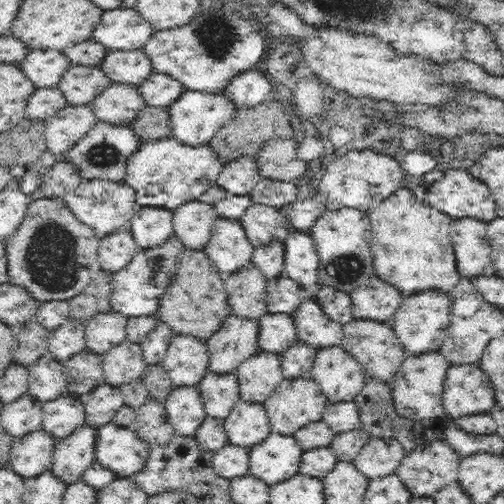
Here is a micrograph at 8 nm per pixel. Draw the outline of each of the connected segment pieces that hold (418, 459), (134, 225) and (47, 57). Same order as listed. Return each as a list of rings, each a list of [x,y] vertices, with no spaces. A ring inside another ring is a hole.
[[[440,439],[405,455],[395,473],[412,498],[431,497],[457,480],[460,461],[456,451]]]
[[[138,207],[128,225],[138,250],[161,247],[174,241],[173,211],[160,207]]]
[[[32,50],[20,62],[22,73],[28,76],[34,89],[52,88],[59,84],[62,74],[69,69],[68,59],[62,52],[50,50]]]

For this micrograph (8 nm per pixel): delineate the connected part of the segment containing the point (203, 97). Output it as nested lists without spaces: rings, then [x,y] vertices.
[[[183,91],[181,96],[167,109],[170,136],[186,145],[207,145],[220,126],[234,117],[235,112],[235,105],[223,94]]]

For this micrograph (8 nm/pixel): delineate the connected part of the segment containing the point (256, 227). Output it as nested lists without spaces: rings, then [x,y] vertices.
[[[253,204],[239,221],[254,248],[263,247],[276,239],[276,231],[287,220],[283,212],[271,206]]]

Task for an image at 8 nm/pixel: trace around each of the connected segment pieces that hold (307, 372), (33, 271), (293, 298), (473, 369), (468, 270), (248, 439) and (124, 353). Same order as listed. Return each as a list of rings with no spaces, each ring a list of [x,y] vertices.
[[[296,342],[279,357],[283,377],[285,379],[310,379],[312,366],[319,351],[306,343]]]
[[[60,197],[32,200],[26,208],[20,227],[13,235],[6,238],[4,243],[9,282],[26,289],[38,305],[52,301],[68,302],[71,298],[84,292],[96,277],[97,272],[101,271],[98,258],[101,238],[96,236],[91,227],[75,218],[73,212]]]
[[[285,275],[267,281],[267,312],[272,314],[284,313],[291,315],[300,308],[309,293],[300,283]]]
[[[450,366],[443,384],[444,420],[460,419],[494,406],[494,390],[478,366]]]
[[[464,218],[452,222],[452,244],[460,276],[478,278],[490,264],[490,242],[486,232],[488,224],[482,220]]]
[[[242,399],[225,418],[224,432],[228,445],[251,449],[260,444],[270,433],[263,403],[247,403]]]
[[[127,338],[101,358],[103,383],[113,387],[141,380],[147,369],[141,344],[130,342]]]

